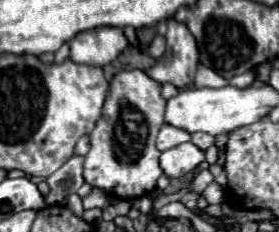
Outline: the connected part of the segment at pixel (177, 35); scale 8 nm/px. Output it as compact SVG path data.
M169 19L167 29L167 51L163 57L147 71L147 75L159 83L171 83L177 89L185 89L193 85L193 77L199 65L199 51L193 35L187 27L175 19Z

